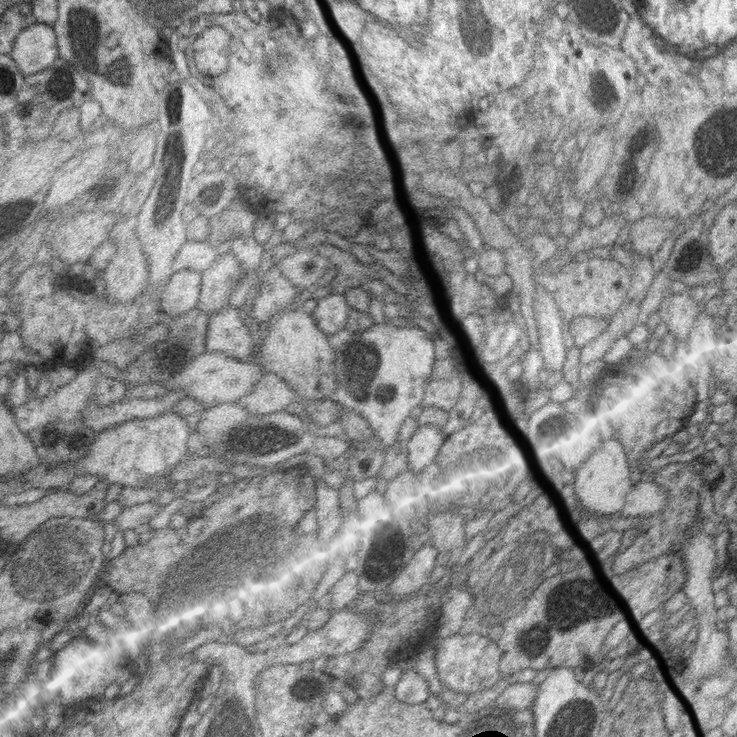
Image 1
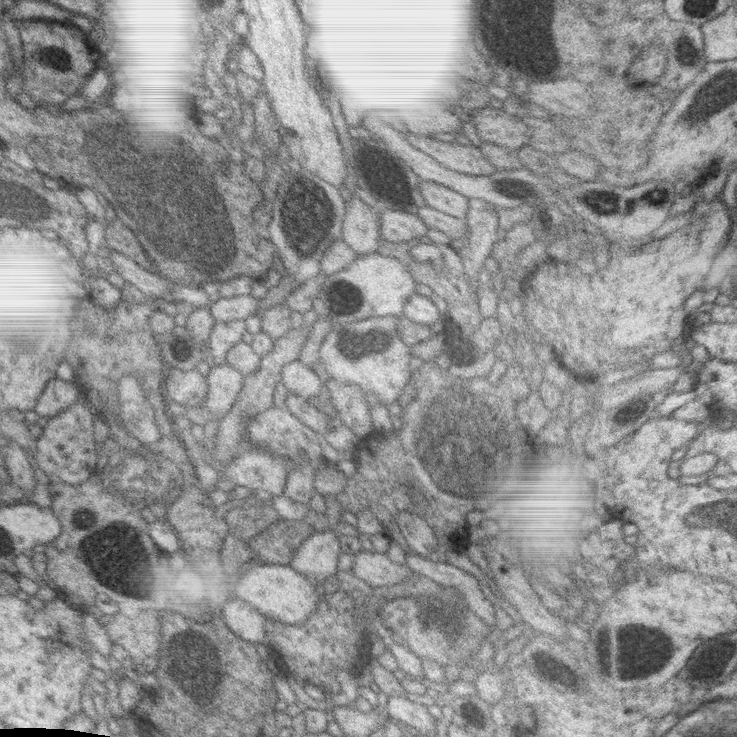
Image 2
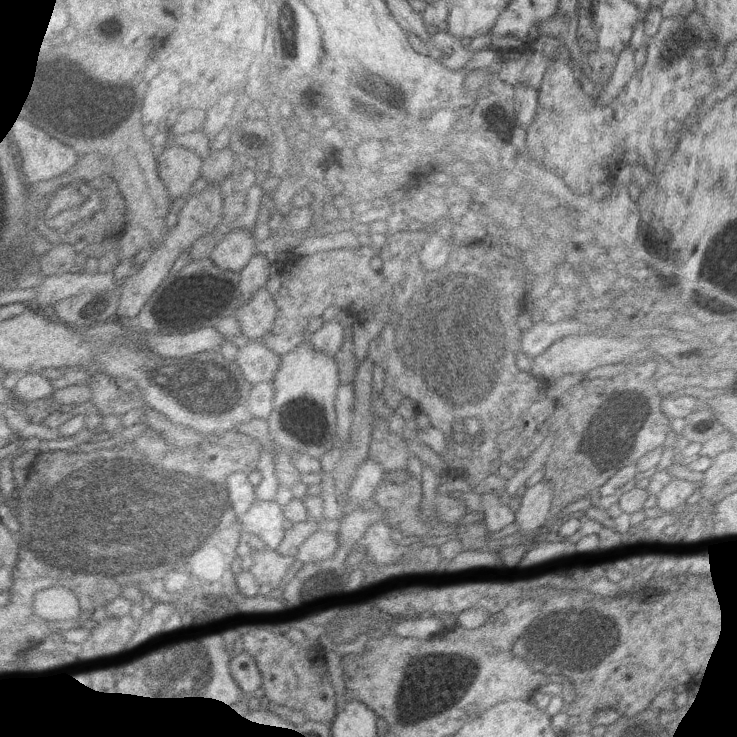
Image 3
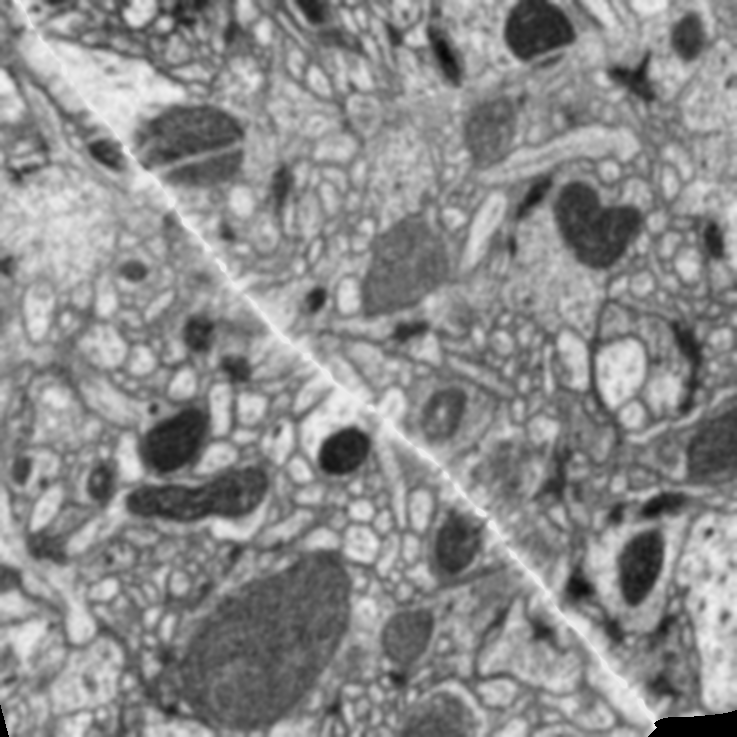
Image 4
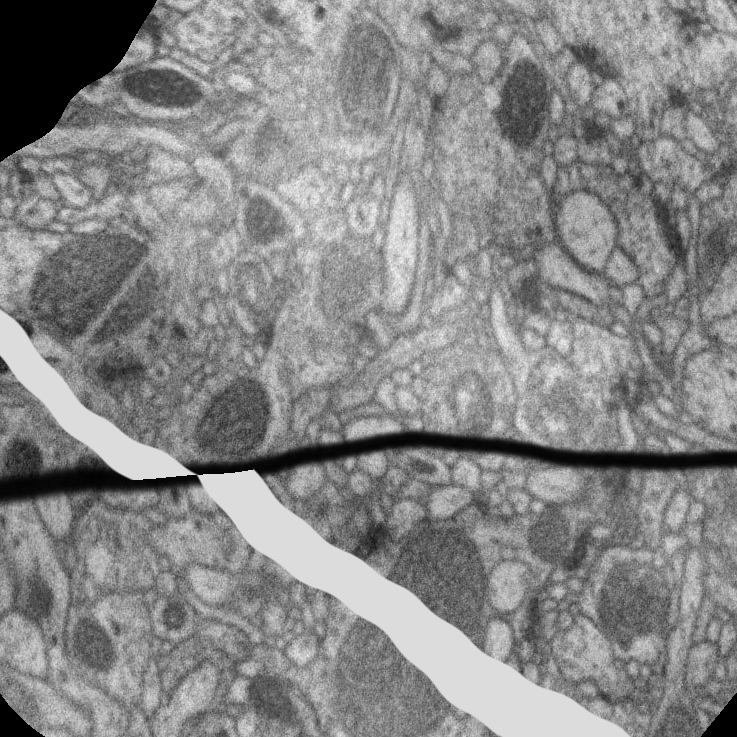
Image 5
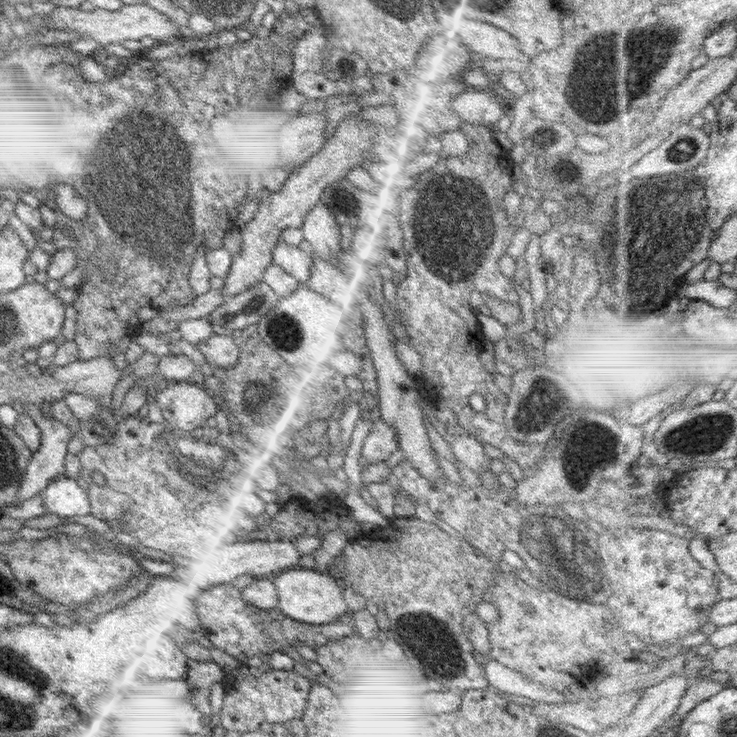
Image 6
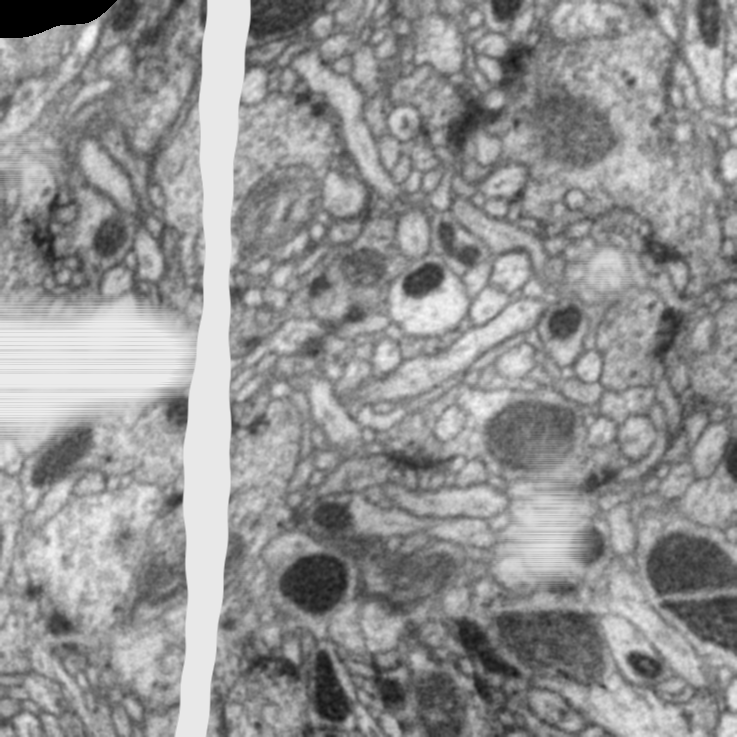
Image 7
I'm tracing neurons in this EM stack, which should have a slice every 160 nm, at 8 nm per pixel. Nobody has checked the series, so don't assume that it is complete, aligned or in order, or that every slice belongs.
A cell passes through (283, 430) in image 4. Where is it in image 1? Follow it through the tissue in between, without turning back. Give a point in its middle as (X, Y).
(219, 379)

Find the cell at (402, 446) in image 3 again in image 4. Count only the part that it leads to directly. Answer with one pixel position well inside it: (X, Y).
(384, 370)

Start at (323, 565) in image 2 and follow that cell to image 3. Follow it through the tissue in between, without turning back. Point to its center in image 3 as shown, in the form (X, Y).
(499, 518)

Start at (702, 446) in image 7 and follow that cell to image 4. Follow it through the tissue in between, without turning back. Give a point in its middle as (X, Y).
(39, 309)

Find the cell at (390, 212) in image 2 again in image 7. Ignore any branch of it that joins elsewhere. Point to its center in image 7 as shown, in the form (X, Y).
(518, 362)

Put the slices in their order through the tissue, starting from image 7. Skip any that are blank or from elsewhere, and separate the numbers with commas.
7, 6, 5, 4, 3, 2, 1

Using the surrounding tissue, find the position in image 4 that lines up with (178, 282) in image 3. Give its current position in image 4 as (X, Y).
(156, 422)

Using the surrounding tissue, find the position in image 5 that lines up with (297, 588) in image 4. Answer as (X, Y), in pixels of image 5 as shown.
(419, 555)

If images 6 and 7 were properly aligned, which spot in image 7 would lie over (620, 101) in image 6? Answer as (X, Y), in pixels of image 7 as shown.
(671, 596)

